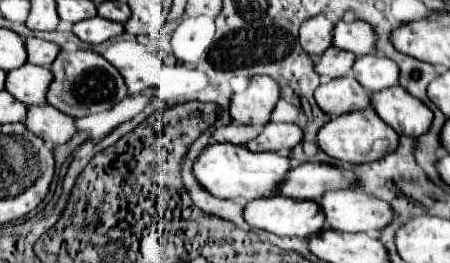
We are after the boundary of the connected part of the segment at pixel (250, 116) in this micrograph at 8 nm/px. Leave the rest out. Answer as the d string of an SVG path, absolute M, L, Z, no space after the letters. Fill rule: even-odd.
M255 75L245 91L231 95L229 115L237 125L261 127L262 131L277 101L279 85L267 75Z

